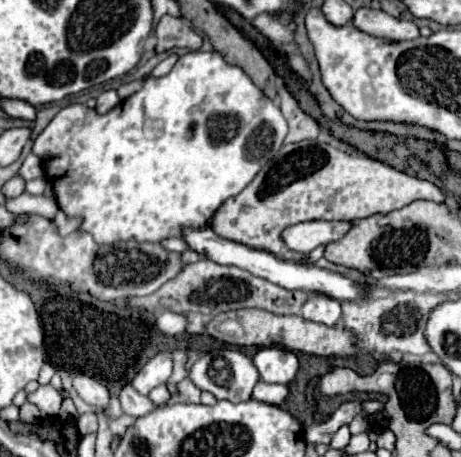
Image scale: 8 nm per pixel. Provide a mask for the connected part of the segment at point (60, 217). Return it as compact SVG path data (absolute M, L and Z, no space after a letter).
M60 209L58 213L56 213L56 225L58 225L58 229L60 229L60 235L68 235L68 233L72 233L72 231L76 231L78 229L78 225L82 223L82 219L68 219L66 217L66 213Z

